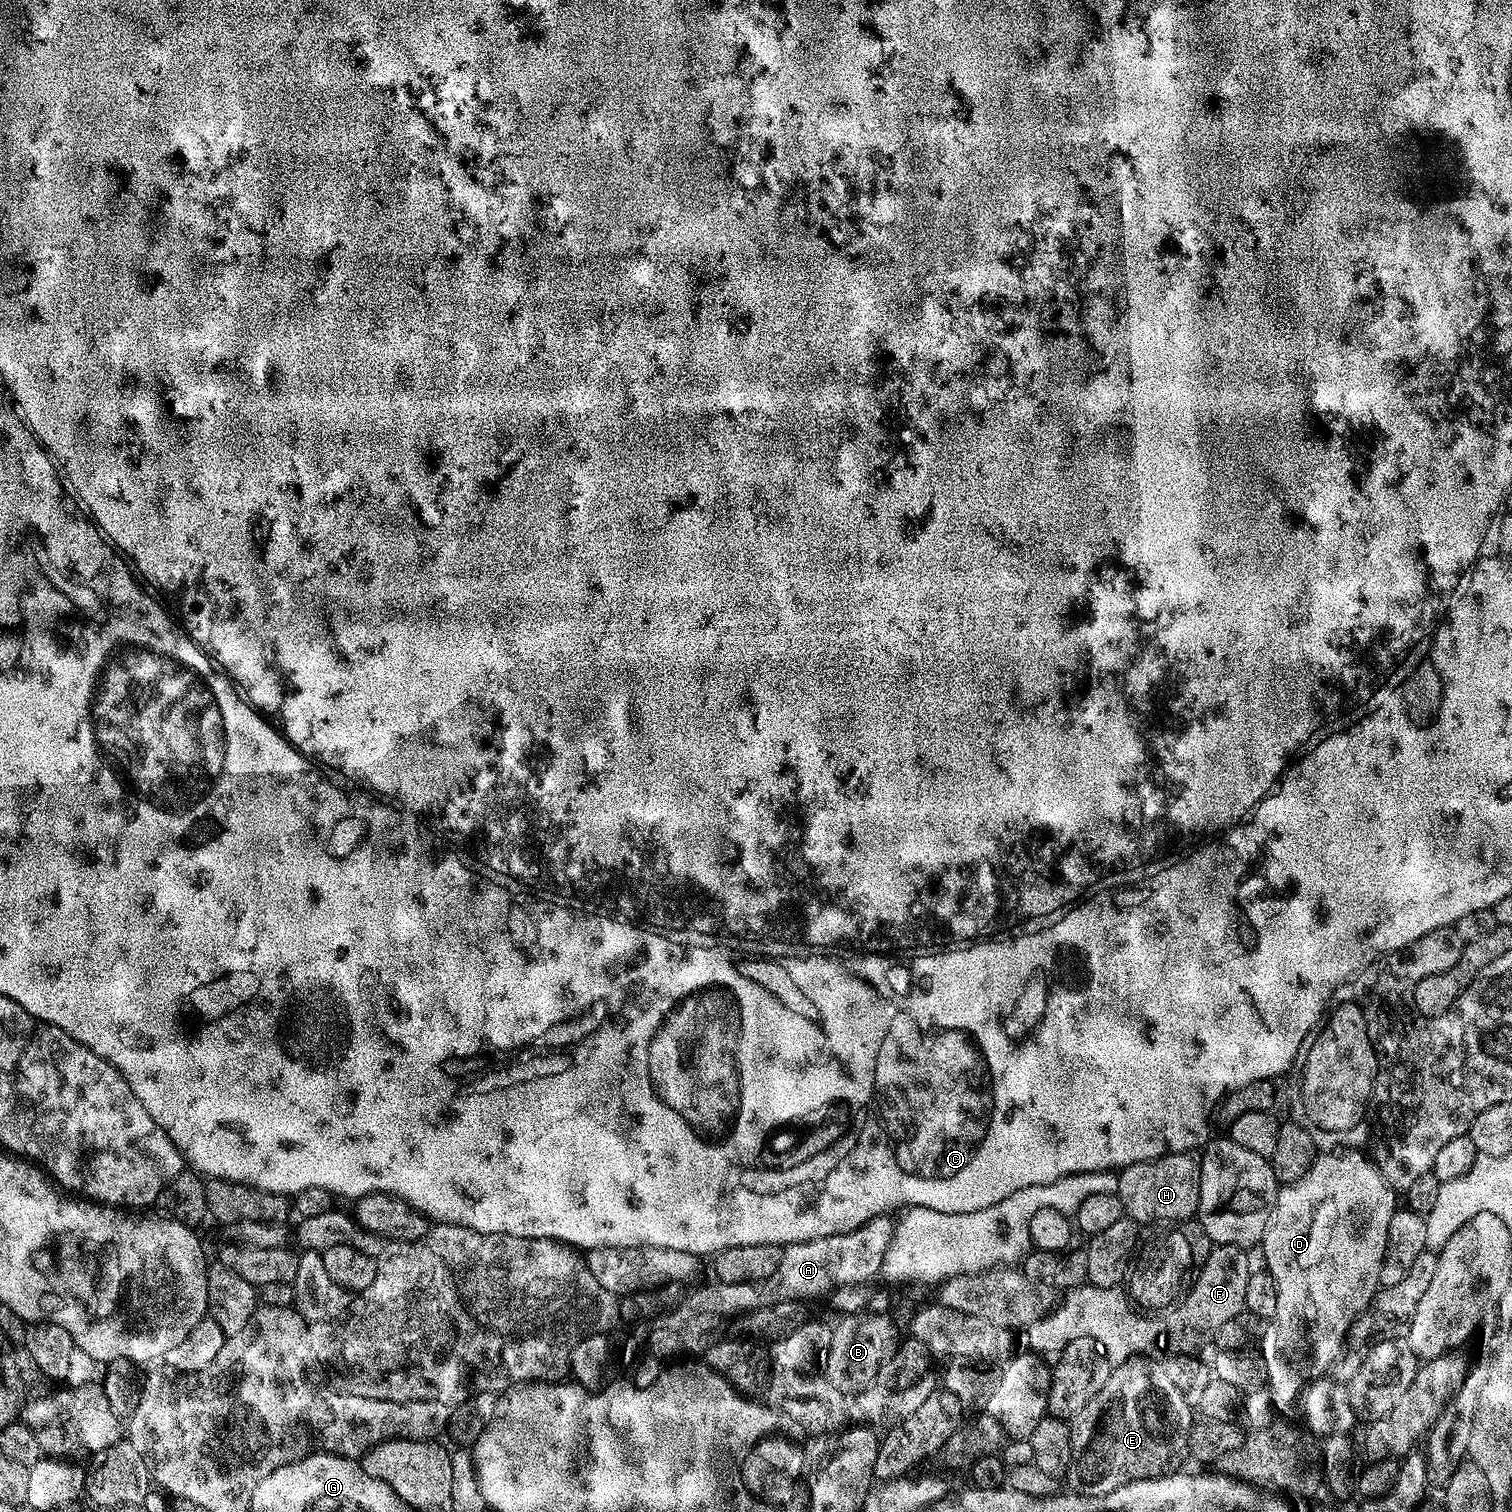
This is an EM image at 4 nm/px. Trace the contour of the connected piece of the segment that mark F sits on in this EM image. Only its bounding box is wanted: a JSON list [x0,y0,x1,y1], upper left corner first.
[1166,1244,1250,1356]

